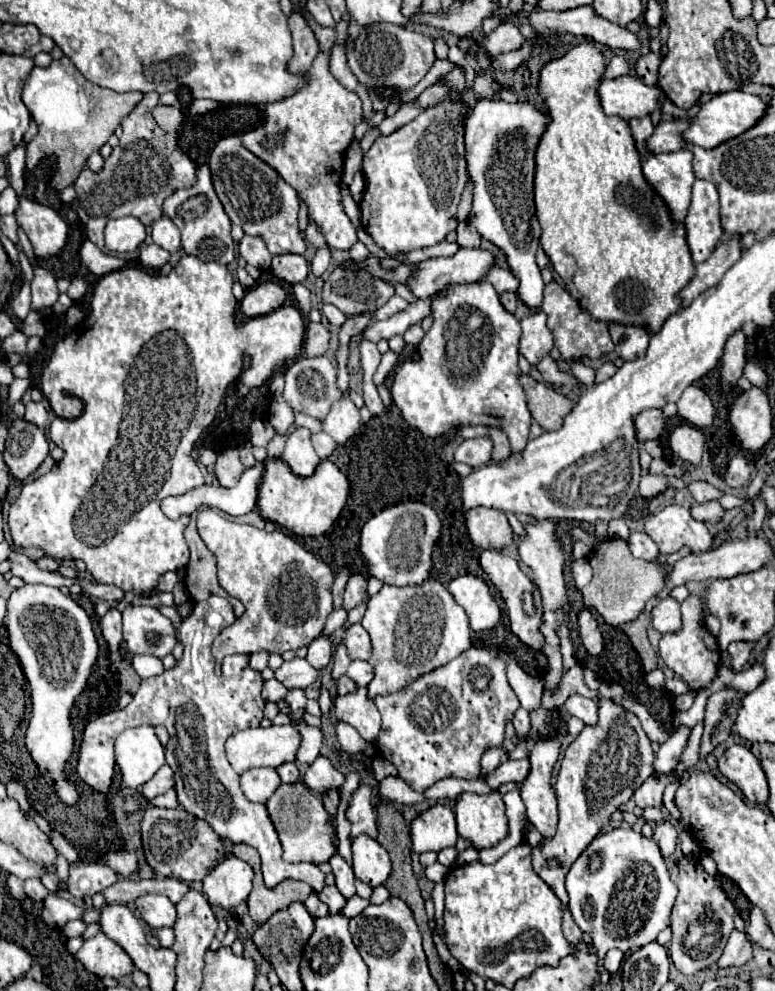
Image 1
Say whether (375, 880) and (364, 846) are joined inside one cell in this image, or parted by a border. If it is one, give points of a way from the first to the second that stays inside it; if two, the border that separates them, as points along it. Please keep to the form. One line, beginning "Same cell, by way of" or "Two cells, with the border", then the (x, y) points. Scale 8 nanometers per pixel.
Same cell, by way of (375, 879), (364, 861)

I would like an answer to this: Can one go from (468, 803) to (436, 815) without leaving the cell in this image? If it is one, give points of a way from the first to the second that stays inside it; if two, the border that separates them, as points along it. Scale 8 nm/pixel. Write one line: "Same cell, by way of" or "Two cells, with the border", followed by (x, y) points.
Two cells, with the border (454, 810), (457, 823), (457, 832), (459, 833), (460, 837)

